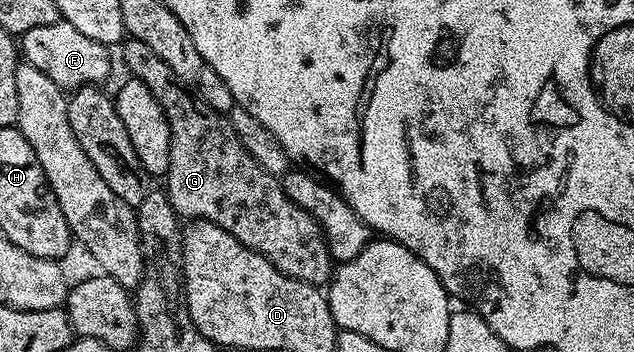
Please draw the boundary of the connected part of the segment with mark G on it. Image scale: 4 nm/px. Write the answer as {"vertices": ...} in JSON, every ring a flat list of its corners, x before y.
{"vertices":[[128,37,123,42,122,50,124,49,124,65,129,70,131,76,138,78,142,83,146,83,146,87,150,87,150,95,154,95,154,99,158,99,158,103,163,107,166,119,170,123,170,167,168,168,168,176,166,178,166,196,170,204,172,204,172,213,188,217,184,219,195,219,198,221,213,221,218,227,222,227,226,231,230,231,230,235,234,235,234,239,238,239,246,247,250,247,254,251,261,253,267,261,274,267,278,267,278,271,282,271,288,277,293,277,299,281,305,281,307,285,317,287,327,286,333,272,334,262,328,244,324,238,324,233,320,230,320,224,310,216,306,211,302,211,302,207,298,207,298,203,294,203,286,195,281,178,276,177,273,173,268,173,260,164,252,158,250,151,246,151,246,147,240,145,238,135,234,131,231,120,225,114,214,111,210,107,198,104,197,98,191,92,187,93,185,86,176,80,174,71,170,71,170,67,166,67,166,63,162,63,162,59,158,59,158,55,154,55,154,51,150,51,150,47,146,47,146,43,142,43,136,37]]}

